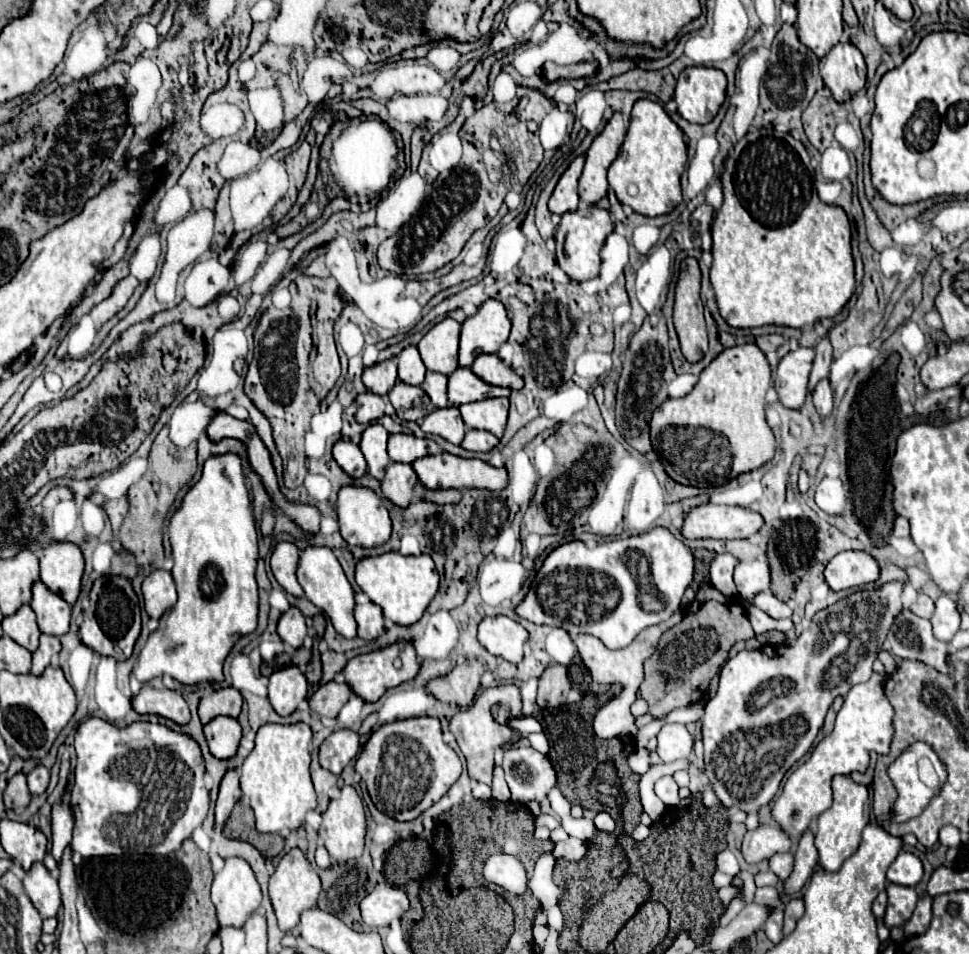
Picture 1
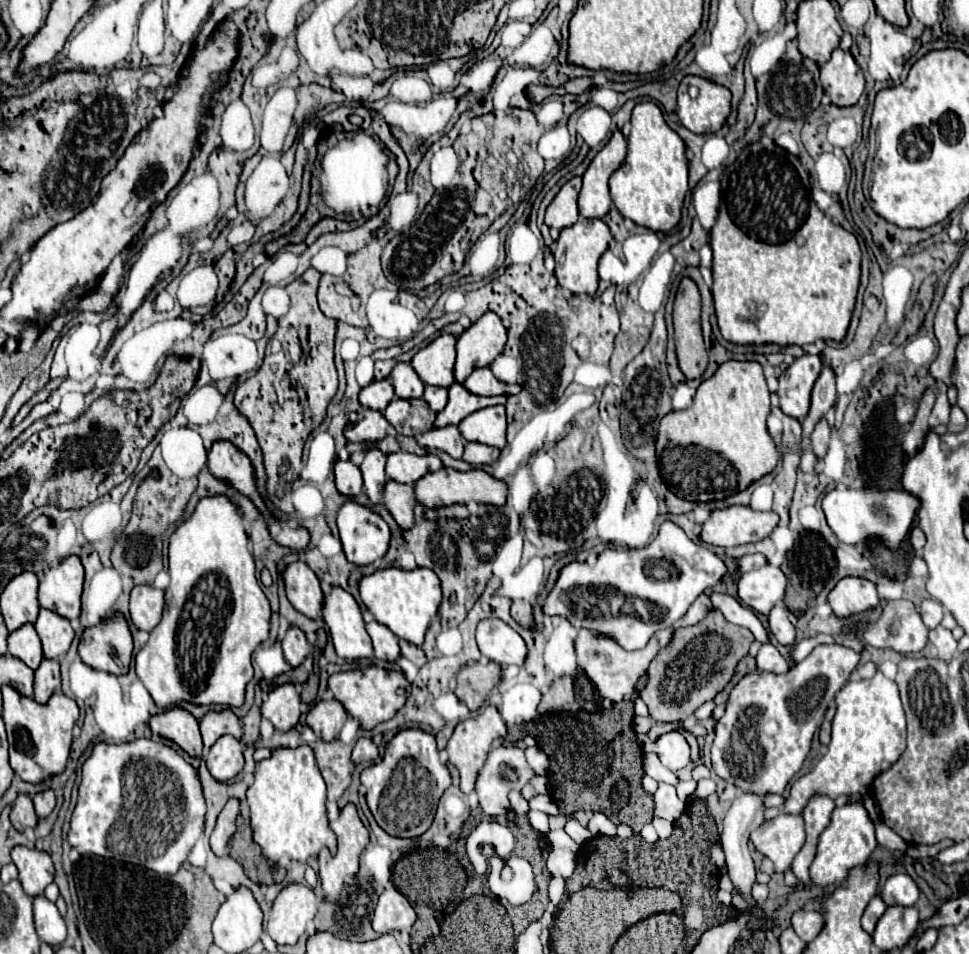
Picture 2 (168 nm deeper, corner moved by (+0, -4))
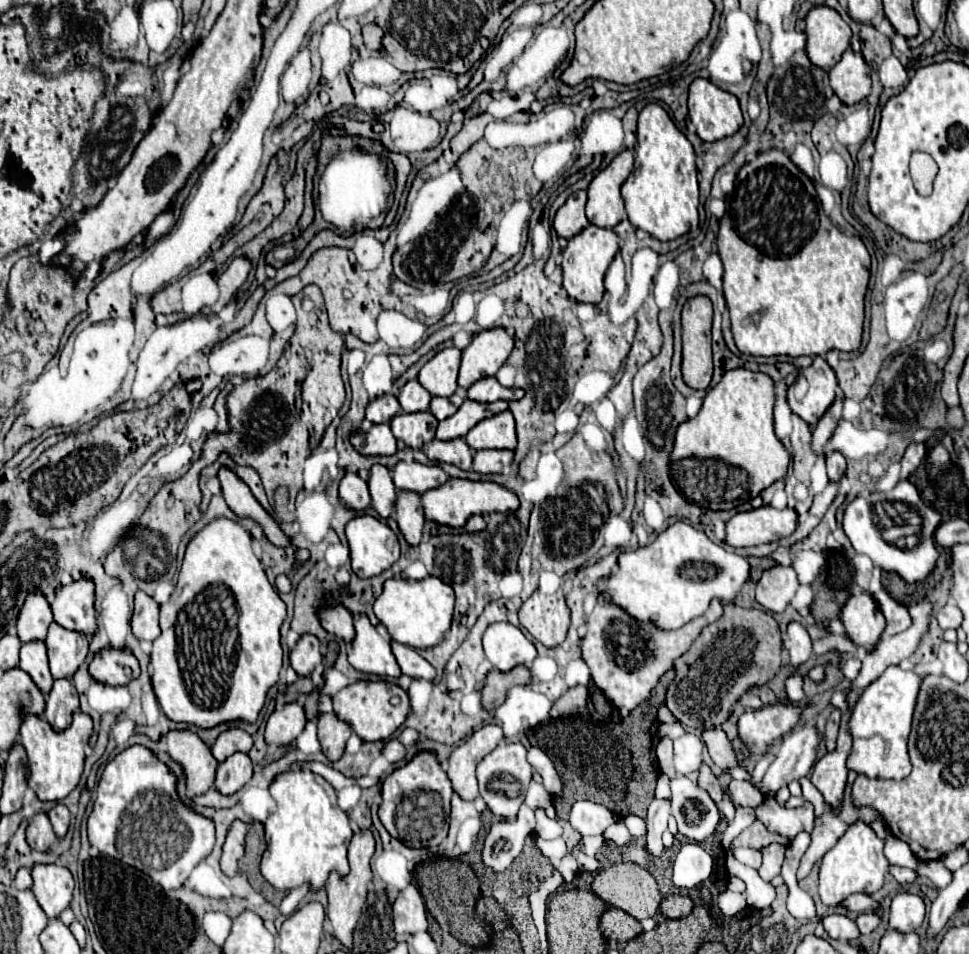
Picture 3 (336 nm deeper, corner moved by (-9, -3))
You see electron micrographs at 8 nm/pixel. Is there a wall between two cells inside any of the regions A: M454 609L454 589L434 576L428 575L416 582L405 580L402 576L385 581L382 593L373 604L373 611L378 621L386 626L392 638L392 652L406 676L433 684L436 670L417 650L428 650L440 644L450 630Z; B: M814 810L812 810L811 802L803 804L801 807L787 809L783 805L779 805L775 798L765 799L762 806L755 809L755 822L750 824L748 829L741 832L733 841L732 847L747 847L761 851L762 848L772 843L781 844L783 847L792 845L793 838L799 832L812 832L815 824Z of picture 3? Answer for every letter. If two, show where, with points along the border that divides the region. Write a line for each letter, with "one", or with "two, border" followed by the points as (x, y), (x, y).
A: two, border (391, 641), (397, 641), (417, 649)
B: two, border (756, 819), (772, 831), (792, 839)

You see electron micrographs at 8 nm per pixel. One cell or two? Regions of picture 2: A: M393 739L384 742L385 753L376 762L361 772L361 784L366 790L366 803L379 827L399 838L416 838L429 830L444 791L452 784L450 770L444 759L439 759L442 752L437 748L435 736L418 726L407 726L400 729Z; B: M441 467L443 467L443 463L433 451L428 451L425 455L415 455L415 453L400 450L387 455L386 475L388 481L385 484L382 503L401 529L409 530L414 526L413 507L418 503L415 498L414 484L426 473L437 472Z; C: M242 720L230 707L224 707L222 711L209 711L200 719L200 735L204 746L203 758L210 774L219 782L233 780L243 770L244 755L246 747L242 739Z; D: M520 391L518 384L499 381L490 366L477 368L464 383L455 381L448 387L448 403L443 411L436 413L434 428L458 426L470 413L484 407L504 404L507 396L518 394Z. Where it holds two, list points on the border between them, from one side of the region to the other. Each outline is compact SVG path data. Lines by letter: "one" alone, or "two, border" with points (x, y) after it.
A: one
B: two, border (388, 480), (401, 483), (413, 484)
C: two, border (239, 740), (235, 736), (226, 733), (205, 753)
D: two, border (462, 384), (474, 394), (504, 394), (506, 396)

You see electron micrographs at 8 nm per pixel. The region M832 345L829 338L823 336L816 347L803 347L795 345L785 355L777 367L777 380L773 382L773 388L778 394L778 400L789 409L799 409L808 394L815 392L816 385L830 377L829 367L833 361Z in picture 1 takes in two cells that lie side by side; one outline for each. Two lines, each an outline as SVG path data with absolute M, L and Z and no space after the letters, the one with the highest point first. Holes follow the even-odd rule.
M823 336L816 347L814 347L815 358L812 363L812 371L808 381L808 392L812 395L815 392L816 385L830 377L829 367L833 361L832 345L829 338Z
M795 345L780 359L773 388L785 407L799 409L805 403L814 358L814 348Z

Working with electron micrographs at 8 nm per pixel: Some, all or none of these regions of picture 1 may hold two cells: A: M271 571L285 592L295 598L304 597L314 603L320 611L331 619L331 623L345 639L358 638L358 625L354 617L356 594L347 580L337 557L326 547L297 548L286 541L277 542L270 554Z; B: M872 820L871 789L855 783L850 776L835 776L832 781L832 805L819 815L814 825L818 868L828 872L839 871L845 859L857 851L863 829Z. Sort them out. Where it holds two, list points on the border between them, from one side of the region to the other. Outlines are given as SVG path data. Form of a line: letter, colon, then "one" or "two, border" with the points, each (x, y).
A: two, border (300, 550), (296, 576), (304, 595)
B: one

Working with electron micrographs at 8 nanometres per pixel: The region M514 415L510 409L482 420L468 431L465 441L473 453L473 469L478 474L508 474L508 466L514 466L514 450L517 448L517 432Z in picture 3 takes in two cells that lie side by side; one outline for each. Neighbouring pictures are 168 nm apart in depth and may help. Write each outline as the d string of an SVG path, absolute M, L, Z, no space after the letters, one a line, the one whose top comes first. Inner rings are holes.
M510 409L482 420L468 431L465 441L472 451L510 450L517 448L517 432L514 415Z
M480 450L473 453L473 469L478 474L508 474L508 466L514 466L514 451Z

